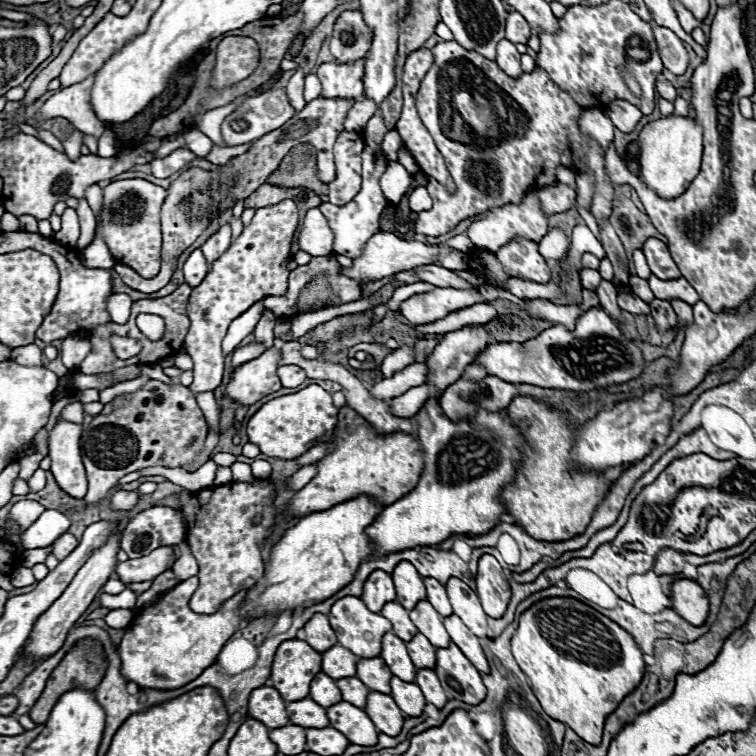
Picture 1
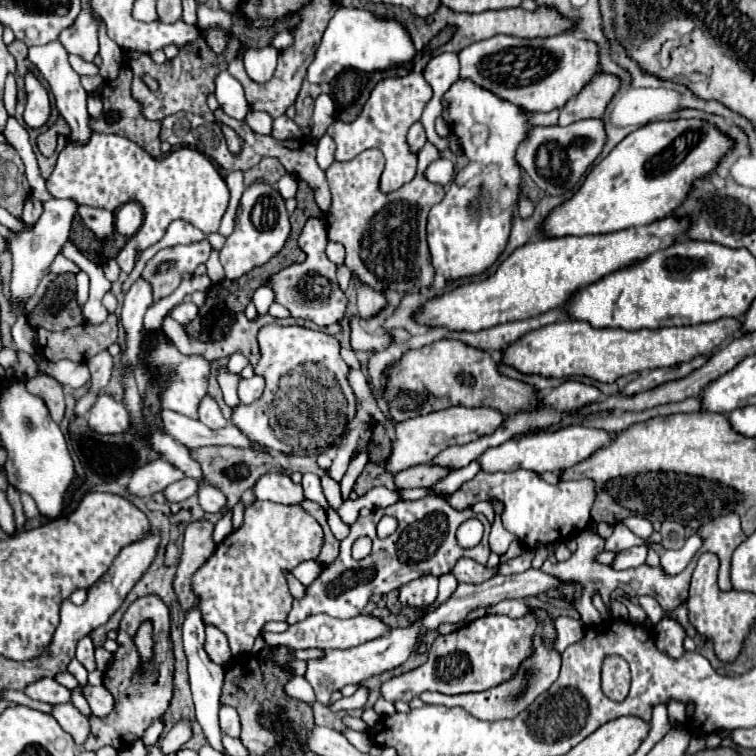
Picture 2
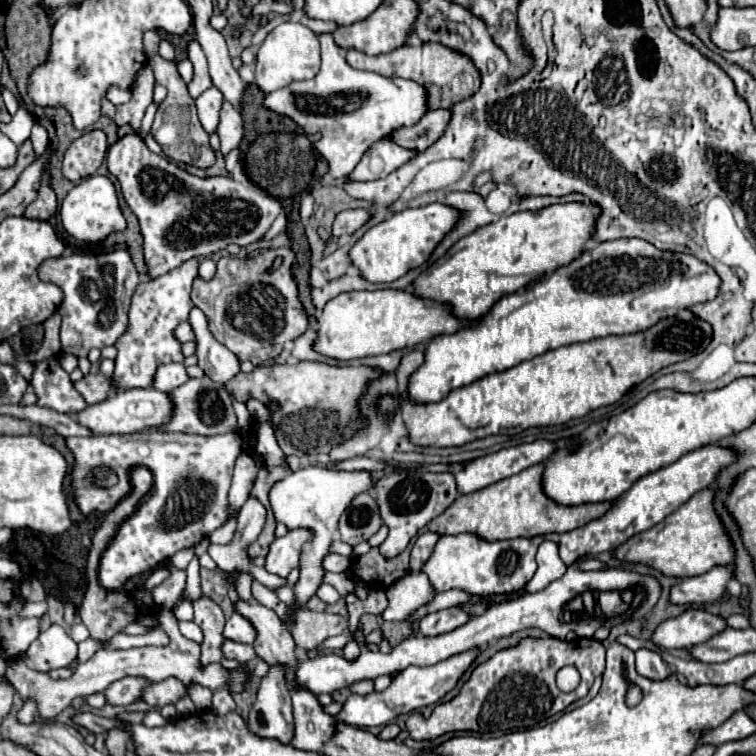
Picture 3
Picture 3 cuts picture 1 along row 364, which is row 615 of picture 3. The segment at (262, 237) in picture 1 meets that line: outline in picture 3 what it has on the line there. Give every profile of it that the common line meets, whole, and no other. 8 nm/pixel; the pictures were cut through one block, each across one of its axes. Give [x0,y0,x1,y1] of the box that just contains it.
[194,598,224,666]

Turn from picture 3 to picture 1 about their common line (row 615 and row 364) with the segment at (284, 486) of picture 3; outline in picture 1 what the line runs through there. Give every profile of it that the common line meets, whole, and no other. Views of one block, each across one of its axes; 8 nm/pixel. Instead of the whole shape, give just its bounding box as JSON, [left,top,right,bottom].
[278,364,306,388]

